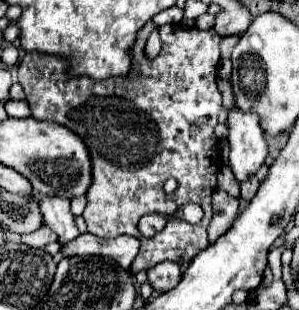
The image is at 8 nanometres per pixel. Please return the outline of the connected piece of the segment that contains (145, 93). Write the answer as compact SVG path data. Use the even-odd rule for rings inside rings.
M153 21L145 23L139 31L139 39L135 41L133 67L127 79L105 79L95 83L93 79L71 79L65 73L67 63L63 59L51 59L51 55L35 55L27 53L19 65L19 85L25 91L25 99L31 107L31 115L43 121L55 121L59 125L69 127L77 135L83 137L91 151L93 161L93 183L87 191L87 207L83 211L83 219L87 223L87 231L97 237L119 237L133 235L141 241L141 249L133 261L131 271L137 273L141 269L151 269L161 261L175 261L179 265L189 265L189 261L203 249L207 249L207 225L211 221L211 193L217 187L219 173L219 155L217 155L217 137L213 133L217 125L217 117L221 111L221 93L217 87L217 65L219 65L219 43L221 37L215 29L201 31L197 27L181 27L181 25L163 25L157 27ZM157 29L161 35L161 53L155 59L145 55L145 43L149 33ZM175 177L179 187L173 195L163 193L163 183ZM185 203L197 203L203 209L203 219L197 225L189 225L185 221L171 221L163 231L155 237L147 239L139 233L137 223L141 215L147 213L175 213L177 207Z

